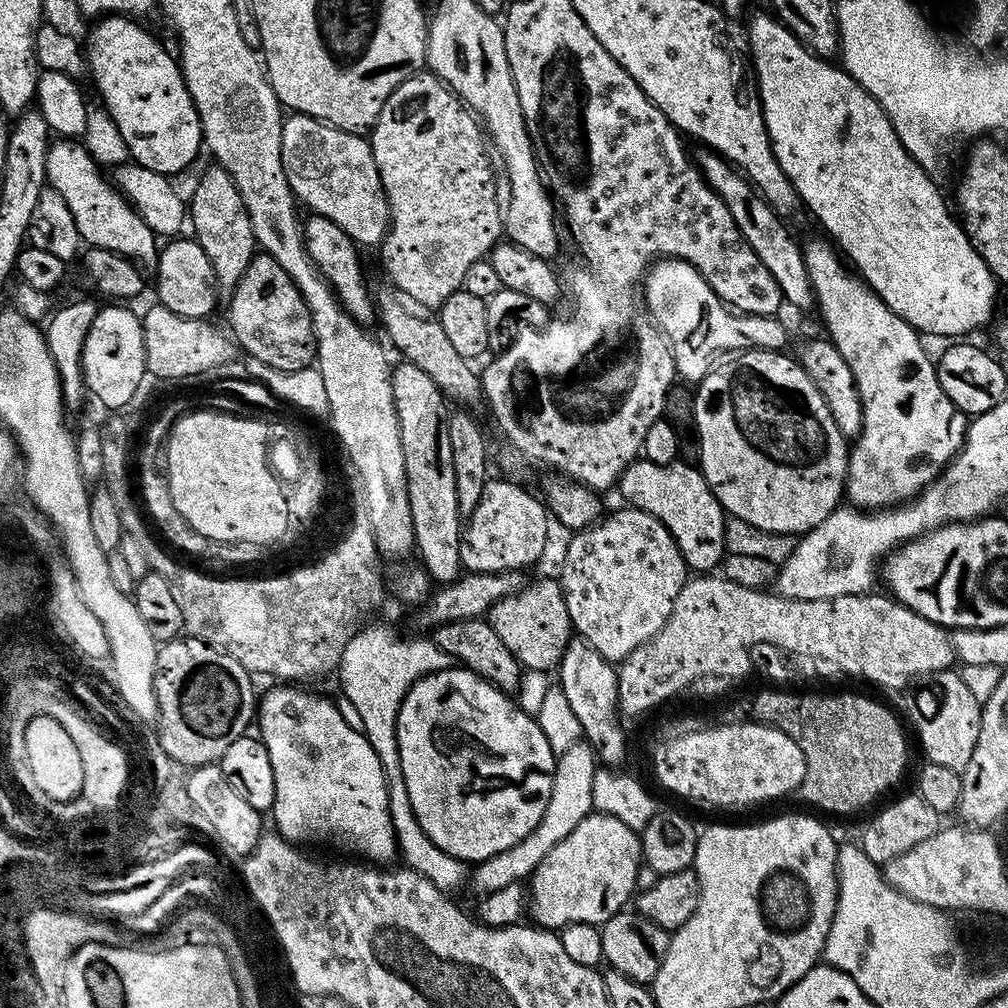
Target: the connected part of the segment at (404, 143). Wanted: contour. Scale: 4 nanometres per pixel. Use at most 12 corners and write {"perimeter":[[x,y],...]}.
{"perimeter":[[431,72],[370,143],[380,264],[438,310],[502,236],[485,133]]}

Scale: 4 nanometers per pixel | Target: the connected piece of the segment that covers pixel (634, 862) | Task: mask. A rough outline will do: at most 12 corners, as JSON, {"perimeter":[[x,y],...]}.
{"perimeter":[[588,816],[530,877],[530,916],[602,925],[636,892],[642,840]]}

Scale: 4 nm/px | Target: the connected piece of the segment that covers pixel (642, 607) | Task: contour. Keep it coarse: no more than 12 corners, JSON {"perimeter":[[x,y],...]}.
{"perimeter":[[631,506],[579,529],[558,579],[575,635],[619,662],[690,569]]}

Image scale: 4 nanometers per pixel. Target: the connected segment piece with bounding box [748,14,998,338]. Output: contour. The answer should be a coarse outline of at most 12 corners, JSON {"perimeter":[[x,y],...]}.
{"perimeter":[[749,22],[778,166],[925,337],[997,282],[882,105]]}

